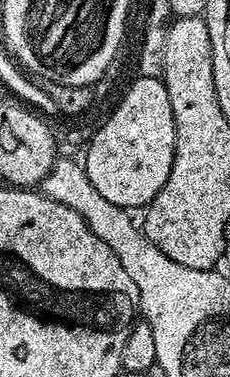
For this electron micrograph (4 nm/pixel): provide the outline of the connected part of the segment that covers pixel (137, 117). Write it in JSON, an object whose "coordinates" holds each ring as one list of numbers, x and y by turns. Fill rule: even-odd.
{"coordinates":[[139,76,139,84,133,85,113,121,101,129,101,137,93,141,92,149,89,163,84,166,85,174,91,179,91,187,95,187,107,203,115,203,126,211,150,205,163,183,167,183,167,175,171,175,175,151,175,119,164,80]]}

